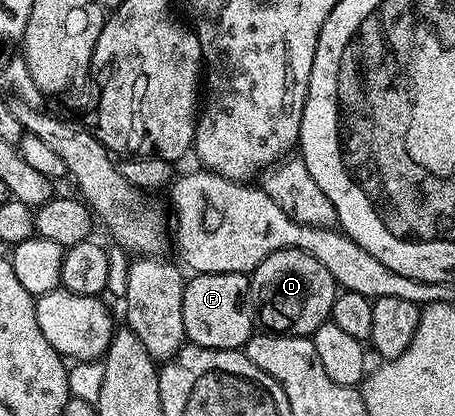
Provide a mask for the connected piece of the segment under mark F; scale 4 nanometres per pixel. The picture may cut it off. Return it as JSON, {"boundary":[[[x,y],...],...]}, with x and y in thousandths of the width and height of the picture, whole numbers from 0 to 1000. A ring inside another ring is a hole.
{"boundary":[[[435,656],[407,683],[400,709],[404,808],[446,839],[534,841],[558,798],[558,726],[541,656]]]}

